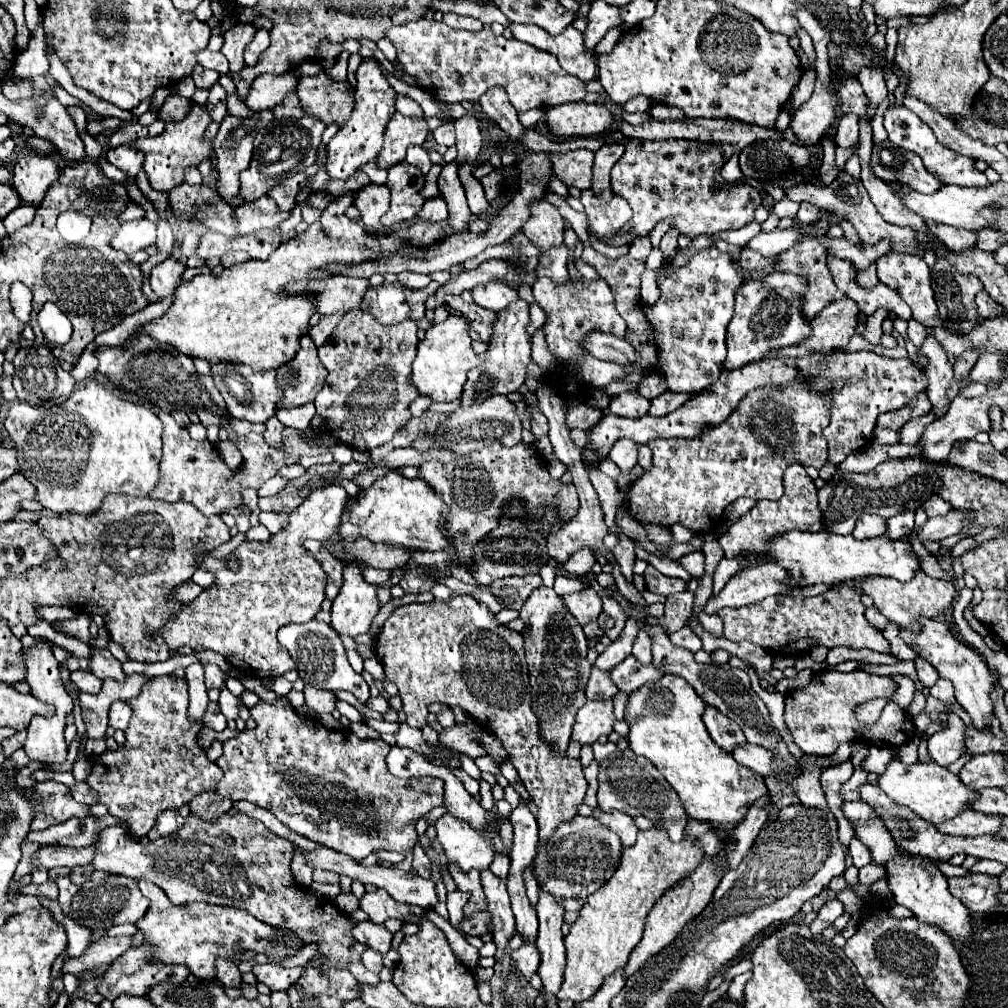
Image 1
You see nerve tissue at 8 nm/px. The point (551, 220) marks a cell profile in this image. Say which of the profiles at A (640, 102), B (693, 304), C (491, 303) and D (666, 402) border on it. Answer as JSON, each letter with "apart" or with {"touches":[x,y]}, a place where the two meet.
{"A":"apart","B":{"touches":[557,209]},"C":"apart","D":"apart"}

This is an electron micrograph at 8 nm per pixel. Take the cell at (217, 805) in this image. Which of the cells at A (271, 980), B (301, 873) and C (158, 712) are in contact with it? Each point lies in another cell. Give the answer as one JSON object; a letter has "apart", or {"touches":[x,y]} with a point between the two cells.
{"A":"apart","B":"apart","C":{"touches":[201,792]}}

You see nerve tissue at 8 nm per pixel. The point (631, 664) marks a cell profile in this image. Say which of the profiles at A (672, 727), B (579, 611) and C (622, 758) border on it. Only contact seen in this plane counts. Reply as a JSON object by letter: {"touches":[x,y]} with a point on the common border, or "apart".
{"A":{"touches":[647,683]},"B":"apart","C":"apart"}

